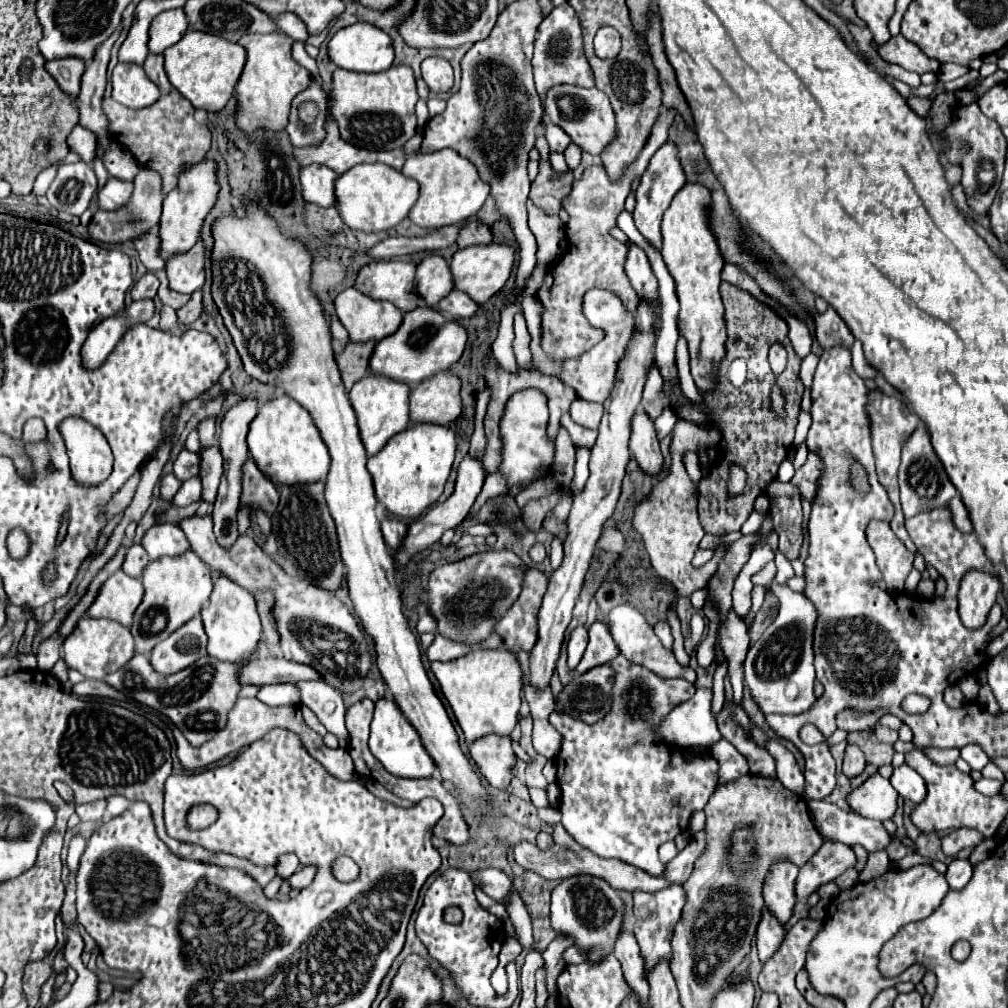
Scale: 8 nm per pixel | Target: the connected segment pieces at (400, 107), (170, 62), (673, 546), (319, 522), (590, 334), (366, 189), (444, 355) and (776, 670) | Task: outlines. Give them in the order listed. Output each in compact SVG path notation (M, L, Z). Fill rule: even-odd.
M390 66L380 74L360 74L338 68L332 84L332 116L346 142L368 150L402 148L416 132L416 78L410 66Z
M186 32L186 36L174 46L164 50L164 68L172 86L186 98L194 108L218 112L230 100L234 86L242 74L246 62L246 50L240 44L222 40L220 36L206 32Z
M680 420L674 426L674 440L670 446L670 452L672 452L670 476L666 476L658 482L658 490L652 490L652 496L636 508L636 516L634 516L634 528L636 528L636 532L642 534L642 540L646 544L648 554L650 554L650 562L652 562L654 570L664 580L672 582L680 596L690 596L692 592L696 592L698 588L704 588L708 584L710 576L716 572L727 547L727 545L721 545L709 563L700 568L695 568L690 564L696 550L698 550L698 544L704 536L704 530L702 530L700 520L698 520L696 484L688 478L688 474L682 466L682 452L696 450L698 446L706 446L706 448L714 446L716 440L710 434L712 432L700 430L694 422Z
M324 482L278 486L278 490L280 504L272 516L272 534L276 536L278 550L296 566L300 578L310 580L318 588L336 592L344 580L344 564L340 558L336 526L324 500Z
M664 110L660 114L644 150L640 152L636 162L626 170L626 176L622 176L618 184L608 180L608 176L604 174L604 168L592 166L584 170L582 178L574 182L570 196L562 200L562 208L570 214L570 220L566 224L568 252L566 256L560 258L558 264L550 268L550 272L544 278L542 288L536 292L536 298L544 304L542 348L554 360L578 358L580 354L584 354L586 350L590 350L594 344L598 344L604 338L604 332L598 328L592 328L582 316L582 296L590 288L604 288L604 290L616 292L626 304L626 308L630 310L636 310L638 306L638 296L634 294L634 288L630 286L630 280L624 272L628 246L614 240L610 236L610 228L616 226L616 216L624 208L624 200L630 192L630 180L634 180L634 176L642 176L652 154L668 140L668 128L670 128L672 118L674 118L674 110Z
M358 164L344 172L336 182L336 208L342 220L354 228L364 232L388 230L402 222L410 208L418 200L420 184L414 178L404 176L400 170L394 170L386 164Z
M424 304L406 312L404 322L396 330L396 334L376 344L374 354L370 358L370 368L376 374L390 376L394 380L414 386L424 378L444 372L452 364L456 364L466 348L466 342L468 342L468 332L462 324L458 324L456 320L448 320L444 312Z
M770 582L768 586L780 600L778 618L768 626L762 638L748 650L744 660L744 682L758 708L764 714L802 714L814 702L814 654L812 654L812 634L816 624L816 612L812 602L800 592L792 592L788 586ZM796 684L798 694L786 694L786 688Z

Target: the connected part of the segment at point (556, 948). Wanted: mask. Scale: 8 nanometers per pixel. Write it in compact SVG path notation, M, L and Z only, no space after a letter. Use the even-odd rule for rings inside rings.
M558 934L550 944L548 948L544 950L544 968L546 968L546 978L548 978L548 992L550 994L556 994L556 978L558 974L562 972L562 968L566 966L564 960L562 960L562 952L566 948L570 948L574 944L574 938L572 936L566 936L566 934Z

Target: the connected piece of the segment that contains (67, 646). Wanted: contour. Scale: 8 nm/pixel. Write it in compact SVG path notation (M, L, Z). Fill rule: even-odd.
M82 618L74 632L62 644L62 656L68 668L78 670L86 678L102 680L106 674L124 668L126 662L134 656L134 638L130 628L114 622L114 620L96 620L96 618Z

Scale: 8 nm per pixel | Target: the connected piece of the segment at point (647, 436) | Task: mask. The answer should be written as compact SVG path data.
M636 414L632 420L632 436L630 436L630 450L638 460L638 466L650 474L652 478L662 474L664 456L660 452L660 444L654 432L654 424L646 414Z

